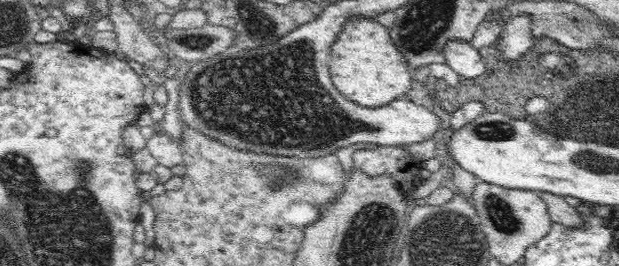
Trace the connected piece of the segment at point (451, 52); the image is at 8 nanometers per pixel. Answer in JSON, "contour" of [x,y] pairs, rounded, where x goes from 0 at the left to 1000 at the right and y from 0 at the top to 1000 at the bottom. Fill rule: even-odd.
{"contour":[[[730,150],[716,180],[716,207],[724,252],[743,293],[772,293],[784,271],[772,188],[758,154]]]}

